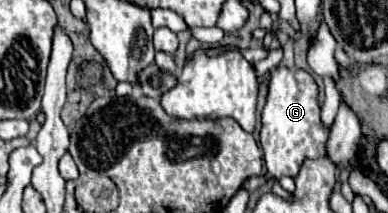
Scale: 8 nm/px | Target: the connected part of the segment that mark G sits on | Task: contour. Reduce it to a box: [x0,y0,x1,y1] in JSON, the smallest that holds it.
[243,67,329,192]

